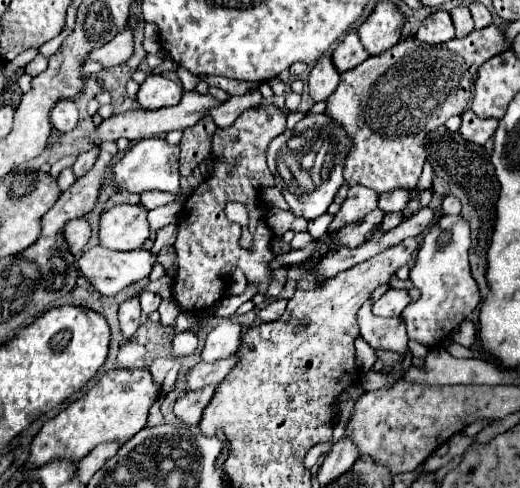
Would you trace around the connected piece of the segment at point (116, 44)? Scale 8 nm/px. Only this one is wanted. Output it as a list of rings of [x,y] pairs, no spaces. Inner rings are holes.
[[[125,26],[111,42],[89,54],[89,58],[101,62],[105,68],[125,64],[131,56],[133,56],[133,32],[129,26]]]

